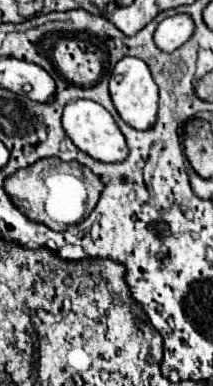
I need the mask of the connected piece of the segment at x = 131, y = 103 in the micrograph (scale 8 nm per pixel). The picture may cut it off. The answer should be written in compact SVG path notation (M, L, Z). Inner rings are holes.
M122 58L110 78L110 96L120 114L120 118L136 128L136 130L150 130L158 118L158 86L150 76L150 70L144 60L140 58Z

